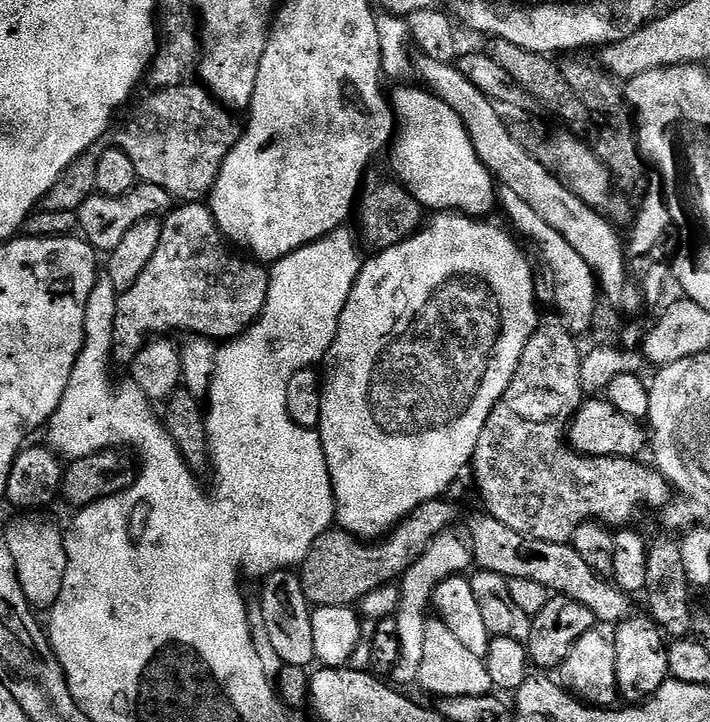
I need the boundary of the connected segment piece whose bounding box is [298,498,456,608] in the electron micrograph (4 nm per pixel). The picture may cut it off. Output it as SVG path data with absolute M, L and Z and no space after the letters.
M441 498L418 506L408 519L401 520L395 530L387 533L382 542L365 542L339 526L329 528L310 546L310 554L298 572L308 603L316 608L359 605L374 590L399 581L404 571L422 558L433 538L449 531L455 520L455 506L448 498Z

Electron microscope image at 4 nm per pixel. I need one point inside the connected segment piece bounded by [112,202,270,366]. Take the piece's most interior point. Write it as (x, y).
(195, 285)

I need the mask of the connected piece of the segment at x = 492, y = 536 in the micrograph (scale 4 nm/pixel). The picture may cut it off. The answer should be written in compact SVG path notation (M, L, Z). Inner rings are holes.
M480 514L473 522L470 543L475 563L483 571L502 574L509 580L542 582L549 593L569 596L574 602L582 602L594 610L601 625L615 626L634 614L631 598L618 585L611 584L614 582L609 577L600 576L592 570L571 543L555 544L523 536L518 534L518 530L510 530L510 526L487 514Z

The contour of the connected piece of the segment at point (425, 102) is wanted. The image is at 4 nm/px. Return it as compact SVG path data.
M412 86L397 87L400 89L390 96L397 127L395 175L425 210L433 208L431 211L436 214L455 212L473 218L491 217L492 207L495 209L498 204L498 184L480 160L462 118L423 87L408 87Z

